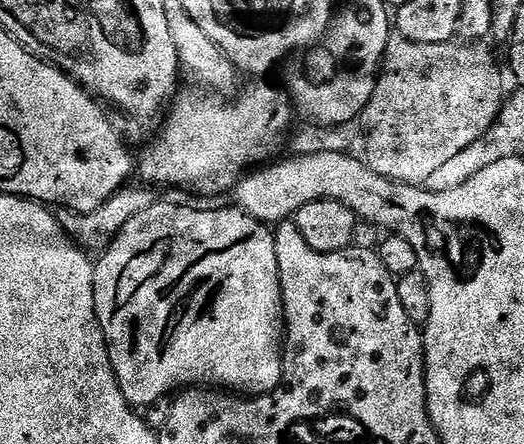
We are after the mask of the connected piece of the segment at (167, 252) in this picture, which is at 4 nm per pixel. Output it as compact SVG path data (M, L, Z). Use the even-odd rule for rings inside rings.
M154 201L151 209L143 209L139 217L131 217L127 225L111 241L106 251L100 252L93 268L93 292L95 313L103 329L103 337L109 346L113 372L123 397L134 409L148 409L153 403L170 393L192 388L194 385L220 385L236 389L246 396L265 395L281 383L281 357L283 354L283 308L281 306L281 270L275 257L273 231L258 219L252 219L236 205L221 207L218 211L200 211L197 207L180 207L177 203Z

